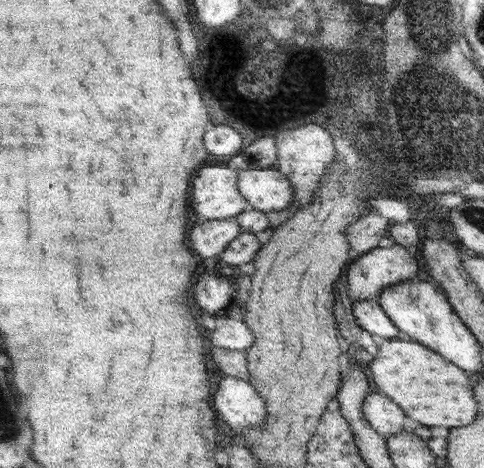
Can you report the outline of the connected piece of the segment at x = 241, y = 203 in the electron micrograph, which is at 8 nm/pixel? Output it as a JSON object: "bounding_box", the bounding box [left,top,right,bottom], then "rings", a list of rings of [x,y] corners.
{"bounding_box":[192,166,251,220],"rings":[[[204,166],[193,178],[192,207],[197,217],[225,220],[251,209],[238,186],[239,169],[229,166]]]}

